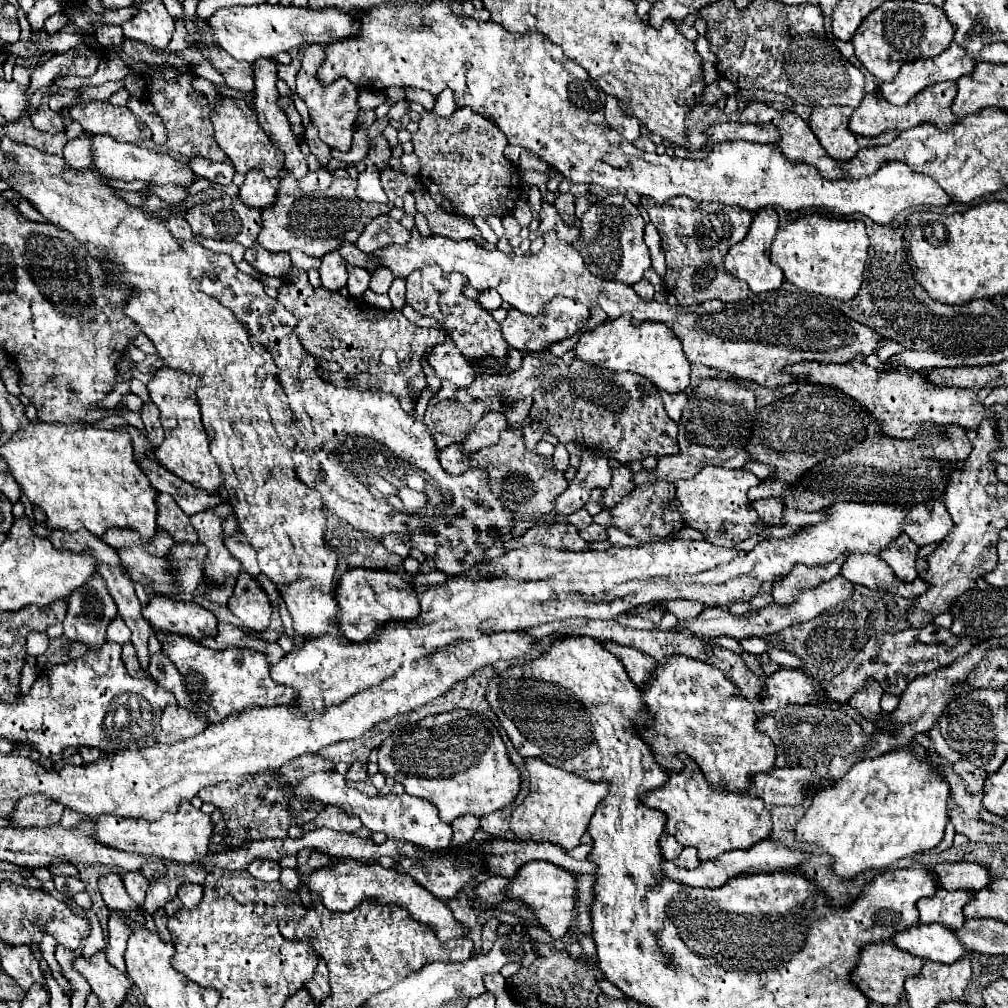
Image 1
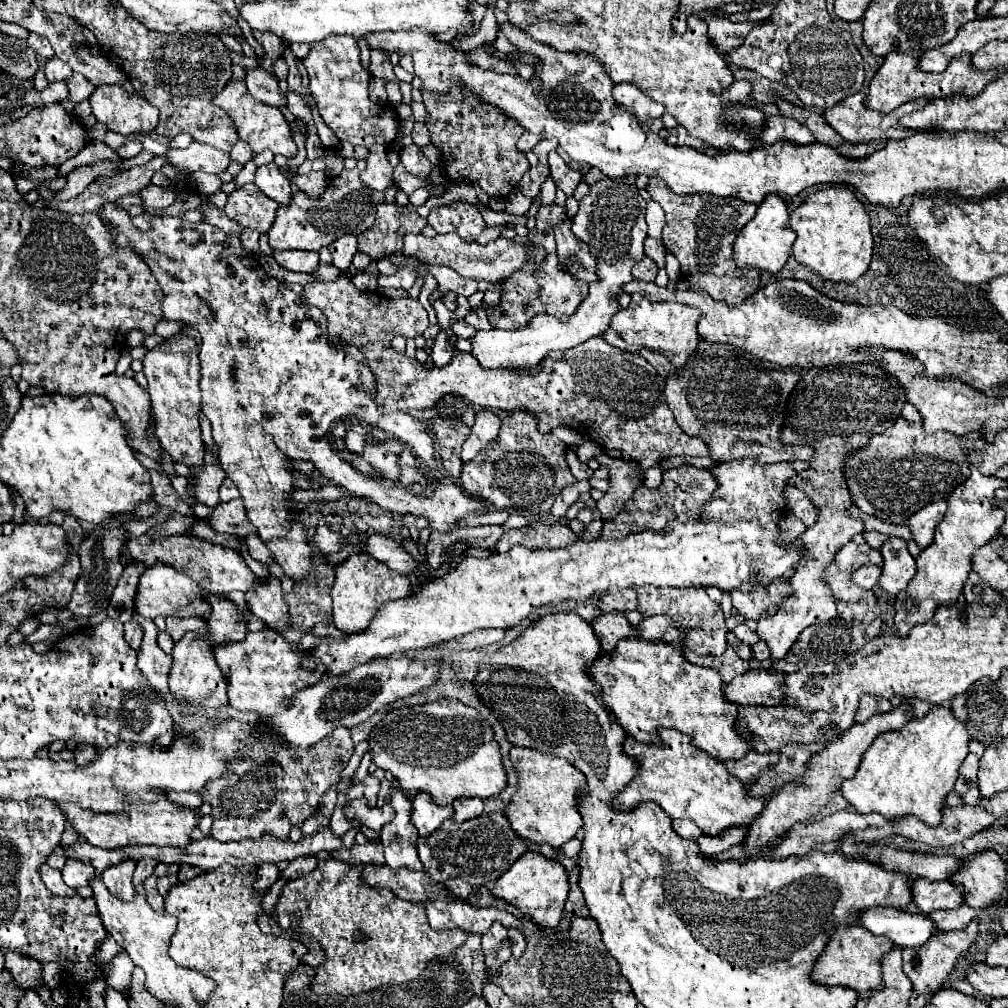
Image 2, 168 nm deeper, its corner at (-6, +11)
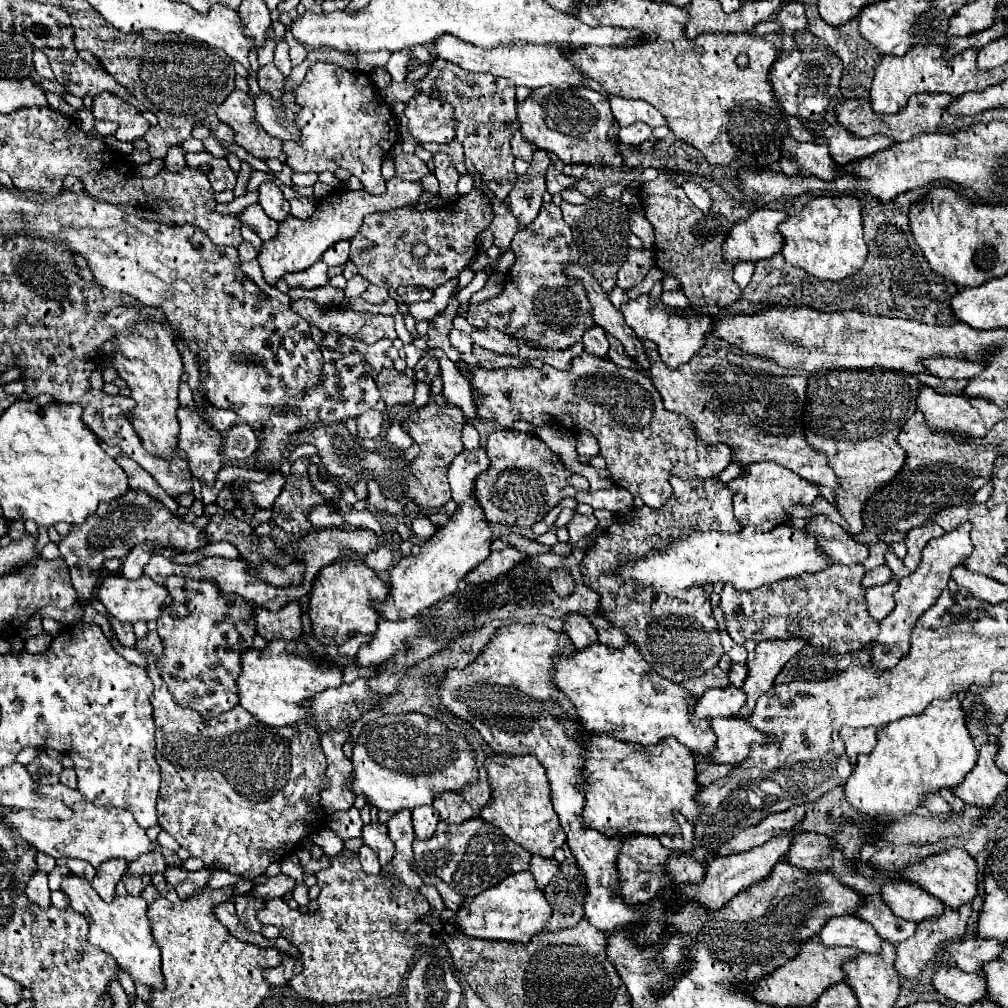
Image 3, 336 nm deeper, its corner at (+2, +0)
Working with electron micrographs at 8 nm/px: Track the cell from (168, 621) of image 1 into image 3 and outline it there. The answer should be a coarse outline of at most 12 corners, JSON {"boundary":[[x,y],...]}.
{"boundary":[[152,578],[102,580],[98,598],[116,620],[158,620],[168,590]]}

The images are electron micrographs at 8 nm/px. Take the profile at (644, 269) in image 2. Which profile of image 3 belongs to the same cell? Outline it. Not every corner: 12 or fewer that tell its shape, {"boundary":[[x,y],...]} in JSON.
{"boundary":[[628,250],[616,286],[630,290],[654,264],[650,250]]}

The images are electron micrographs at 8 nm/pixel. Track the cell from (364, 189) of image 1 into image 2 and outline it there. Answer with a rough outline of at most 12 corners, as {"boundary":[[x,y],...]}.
{"boundary":[[330,35],[304,57],[324,123],[364,145],[360,179],[394,185],[396,110],[368,99],[358,41]]}

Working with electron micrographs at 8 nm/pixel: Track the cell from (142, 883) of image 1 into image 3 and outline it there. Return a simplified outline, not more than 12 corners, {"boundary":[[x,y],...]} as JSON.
{"boundary":[[156,850],[142,854],[130,864],[130,874],[158,874],[166,862]]}

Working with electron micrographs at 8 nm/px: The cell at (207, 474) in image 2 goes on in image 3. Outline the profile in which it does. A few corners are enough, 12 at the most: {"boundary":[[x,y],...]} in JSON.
{"boundary":[[178,408],[192,474],[214,486],[222,436],[196,410]]}

